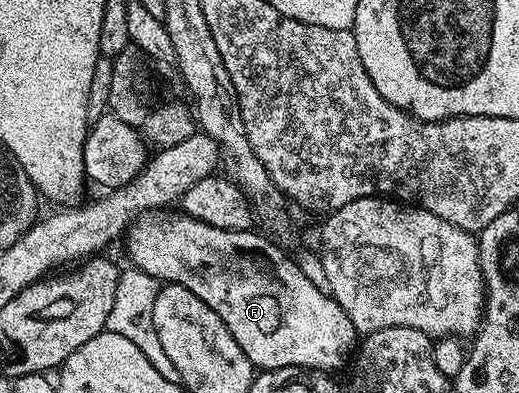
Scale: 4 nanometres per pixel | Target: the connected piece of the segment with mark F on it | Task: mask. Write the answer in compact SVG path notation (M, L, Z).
M161 209L142 213L129 224L123 239L129 250L128 262L162 284L178 283L183 285L183 289L191 289L203 305L215 309L223 325L231 329L231 337L239 341L239 349L243 349L253 362L254 368L274 371L280 367L303 367L313 373L337 373L345 358L354 354L359 333L355 325L351 325L351 317L343 313L328 290L311 285L303 269L299 269L296 258L292 254L284 255L268 234L256 235L253 229L219 229L184 213L165 214L169 213Z

